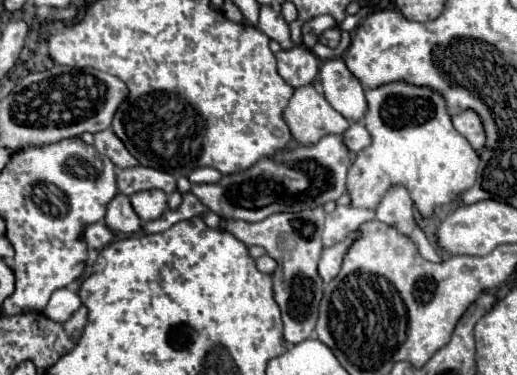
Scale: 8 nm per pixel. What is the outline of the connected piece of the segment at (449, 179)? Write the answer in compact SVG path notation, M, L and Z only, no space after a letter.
M390 83L390 85L380 85L376 89L366 89L366 103L368 103L368 111L364 115L364 125L372 137L372 143L366 149L358 151L352 167L348 169L346 189L352 207L376 209L388 189L392 189L394 185L404 185L418 213L424 219L428 219L434 207L452 203L456 197L460 197L466 189L474 185L480 159L472 149L472 145L452 127L444 99L438 93L430 93L430 89L426 87Z

